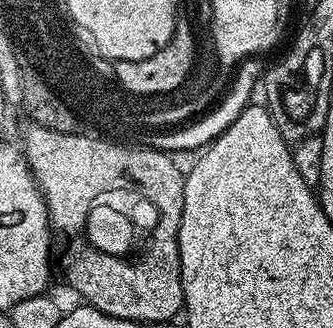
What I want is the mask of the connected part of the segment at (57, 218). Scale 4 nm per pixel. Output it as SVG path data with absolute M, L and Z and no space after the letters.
M36 124L30 126L23 153L44 196L50 227L54 231L59 230L65 237L72 238L82 233L91 211L87 202L91 202L95 194L107 188L121 188L133 180L137 182L137 178L125 178L125 182L117 182L117 186L105 186L105 182L113 182L113 166L117 166L117 158L121 158L121 154L129 154L128 143L106 137L51 131Z

